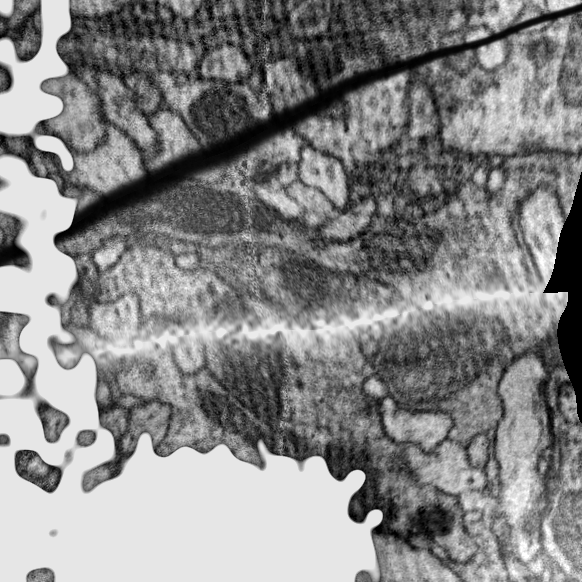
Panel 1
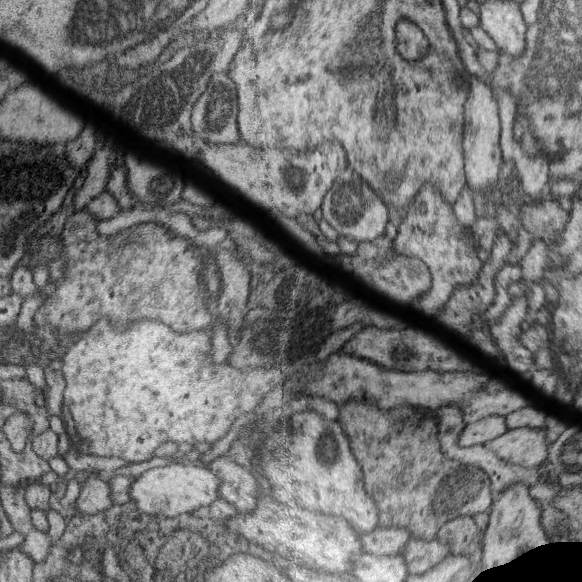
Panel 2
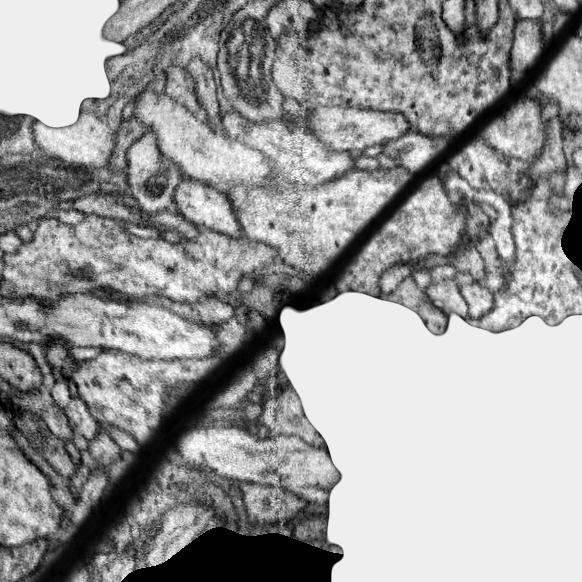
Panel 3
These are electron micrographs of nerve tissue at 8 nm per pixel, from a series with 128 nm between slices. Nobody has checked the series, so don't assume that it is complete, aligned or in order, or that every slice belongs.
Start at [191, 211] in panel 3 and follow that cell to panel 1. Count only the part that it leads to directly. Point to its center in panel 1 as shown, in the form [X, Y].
[117, 170]

